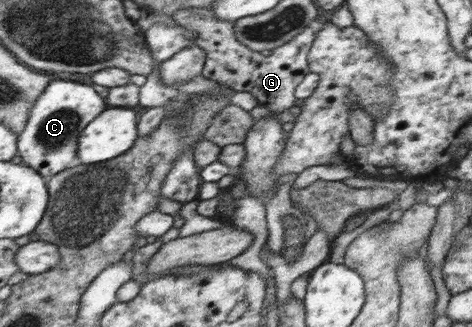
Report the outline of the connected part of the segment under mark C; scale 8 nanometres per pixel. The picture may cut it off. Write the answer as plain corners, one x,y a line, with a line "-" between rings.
49,82
49,90
37,97
37,106
29,109
29,126
20,132
17,154
22,164
32,167
37,174
52,177
73,166
77,156
78,137
89,121
95,120
105,110
105,102
95,94
90,83

